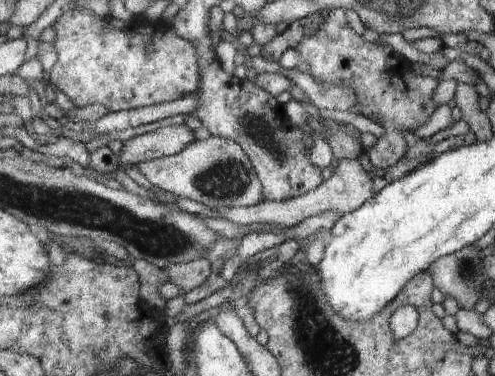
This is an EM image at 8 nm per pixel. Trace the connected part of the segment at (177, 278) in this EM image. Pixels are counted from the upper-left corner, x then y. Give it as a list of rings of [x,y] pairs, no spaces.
[[[206,258],[181,265],[170,265],[165,269],[170,275],[171,283],[174,283],[181,293],[203,285],[211,270],[212,267]]]

